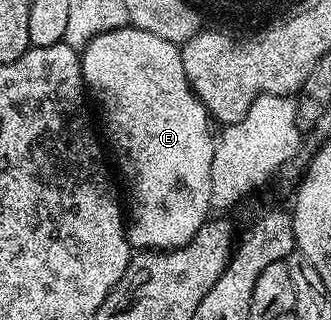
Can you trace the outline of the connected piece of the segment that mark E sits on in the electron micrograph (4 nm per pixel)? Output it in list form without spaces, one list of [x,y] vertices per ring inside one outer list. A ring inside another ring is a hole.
[[[129,25],[120,27],[116,31],[103,31],[100,35],[95,35],[82,52],[82,66],[87,90],[90,92],[91,98],[92,95],[96,98],[96,103],[100,106],[100,115],[104,118],[104,127],[108,130],[108,139],[112,142],[113,149],[116,150],[117,161],[124,166],[124,175],[128,178],[129,189],[132,190],[132,215],[130,211],[130,218],[126,223],[129,243],[141,252],[170,251],[173,247],[186,245],[196,236],[200,226],[208,222],[210,212],[213,210],[212,194],[210,193],[210,165],[212,164],[214,135],[213,132],[208,132],[208,123],[210,124],[208,110],[200,104],[200,100],[196,98],[192,86],[188,83],[182,65],[180,48],[154,33],[146,33],[142,29]]]

